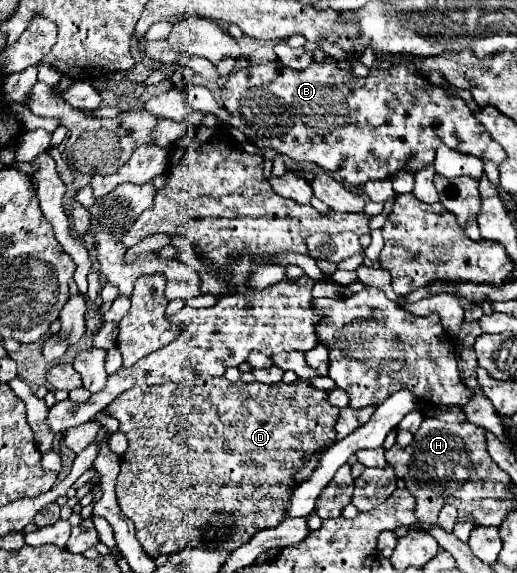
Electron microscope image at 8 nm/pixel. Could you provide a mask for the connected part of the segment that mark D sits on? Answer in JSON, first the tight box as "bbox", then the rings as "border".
{"bbox":[108,377,338,557],"border":[[[192,377],[184,383],[164,383],[164,385],[138,385],[130,391],[118,395],[110,405],[108,413],[120,421],[120,431],[128,437],[128,449],[122,455],[122,469],[116,483],[116,495],[118,505],[122,513],[136,525],[136,537],[142,543],[144,551],[150,557],[158,557],[162,553],[178,553],[186,547],[202,547],[202,549],[220,549],[220,551],[236,551],[240,545],[248,543],[252,535],[266,527],[276,527],[284,519],[284,509],[290,501],[290,495],[294,491],[292,481],[294,473],[298,471],[298,465],[306,459],[308,453],[322,451],[326,445],[330,445],[334,439],[334,425],[338,421],[338,409],[328,403],[328,391],[320,391],[312,387],[306,379],[296,379],[292,385],[278,383],[278,385],[262,385],[258,381],[254,383],[230,383],[224,377]]]}

